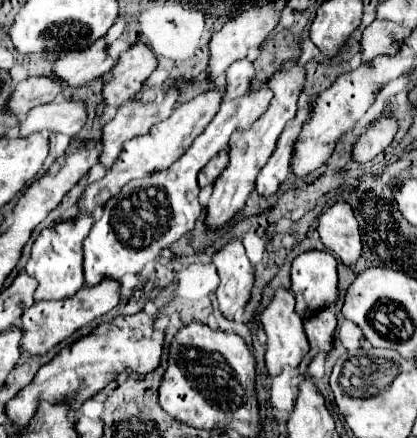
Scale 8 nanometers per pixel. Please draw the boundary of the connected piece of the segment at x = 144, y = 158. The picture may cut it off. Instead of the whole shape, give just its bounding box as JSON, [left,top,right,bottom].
[77,90,223,214]

